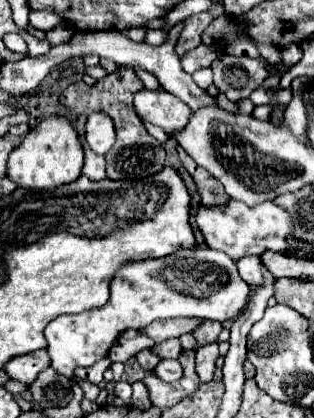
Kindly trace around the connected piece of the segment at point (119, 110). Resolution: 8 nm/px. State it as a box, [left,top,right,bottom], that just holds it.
[61,67,165,179]

